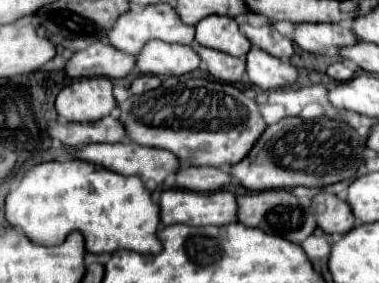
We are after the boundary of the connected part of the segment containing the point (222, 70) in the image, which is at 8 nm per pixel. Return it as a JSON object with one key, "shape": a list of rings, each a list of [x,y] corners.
{"shape":[[[192,44],[192,48],[196,50],[196,54],[200,56],[200,60],[206,64],[206,70],[222,80],[222,82],[240,82],[244,78],[244,58],[236,58],[230,54],[224,54],[220,50],[212,50],[212,48],[204,48],[200,44]]]}

